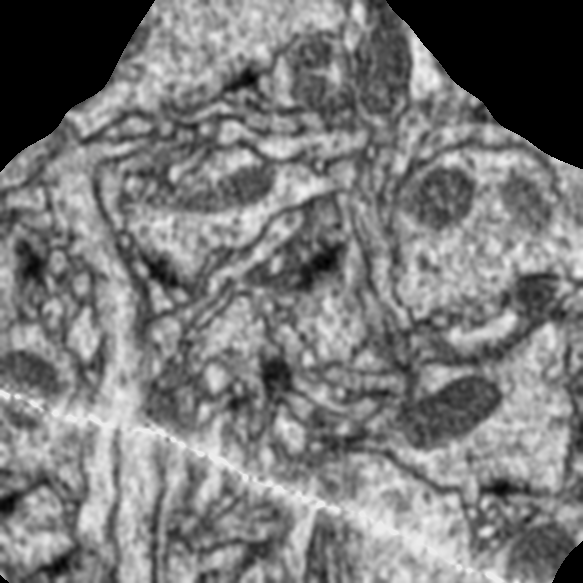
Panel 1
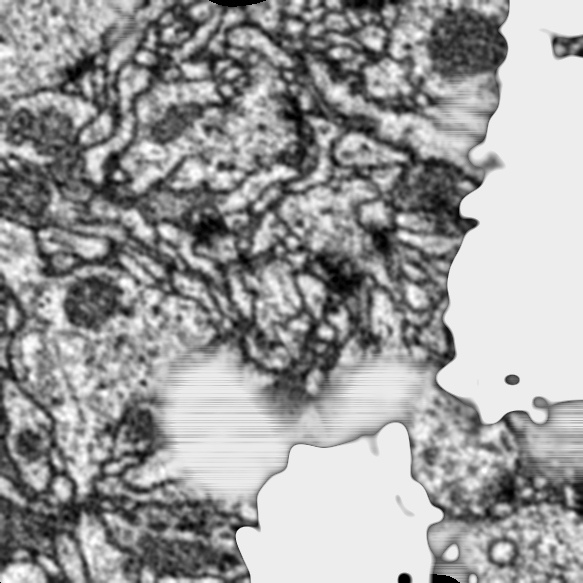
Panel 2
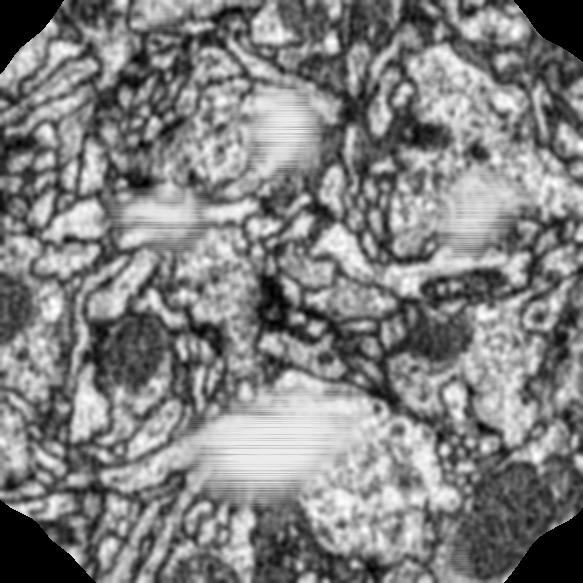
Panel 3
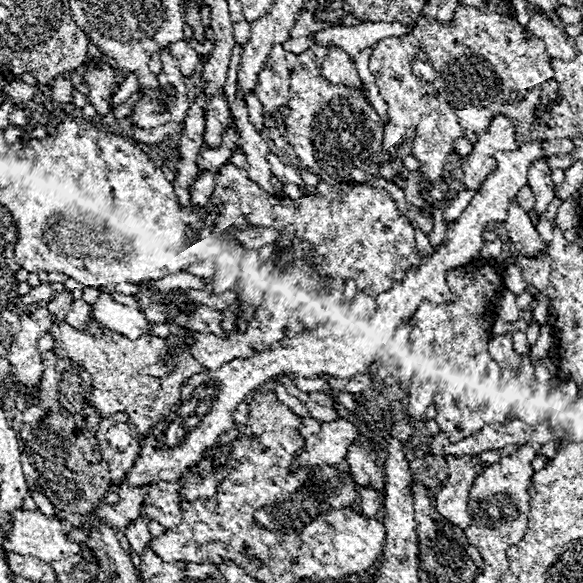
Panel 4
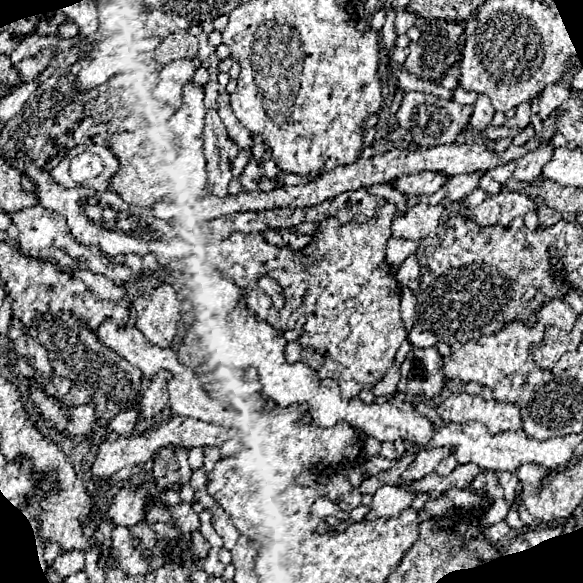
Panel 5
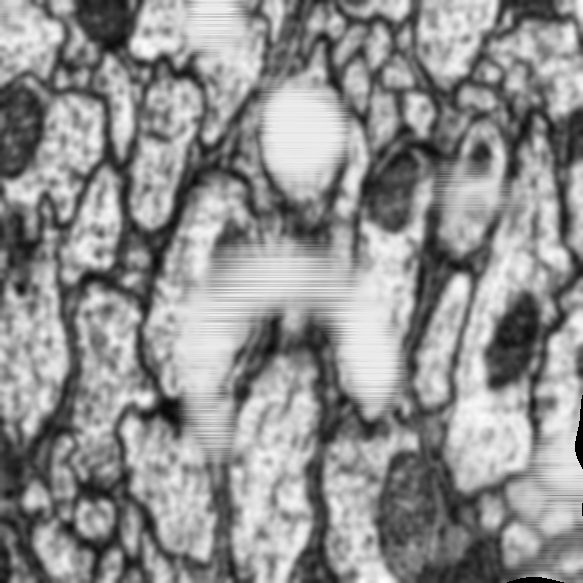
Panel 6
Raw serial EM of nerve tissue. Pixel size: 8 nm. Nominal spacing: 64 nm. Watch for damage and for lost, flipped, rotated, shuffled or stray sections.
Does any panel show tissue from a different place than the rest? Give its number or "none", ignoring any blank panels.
6

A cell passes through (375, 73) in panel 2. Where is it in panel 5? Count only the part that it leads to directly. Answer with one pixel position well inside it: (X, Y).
(462, 408)

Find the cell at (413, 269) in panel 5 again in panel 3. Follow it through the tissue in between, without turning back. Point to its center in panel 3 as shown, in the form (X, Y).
(199, 372)

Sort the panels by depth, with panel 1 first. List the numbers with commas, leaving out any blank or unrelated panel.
1, 2, 3, 4, 5

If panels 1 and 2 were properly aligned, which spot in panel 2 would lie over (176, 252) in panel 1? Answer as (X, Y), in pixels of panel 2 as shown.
(274, 124)

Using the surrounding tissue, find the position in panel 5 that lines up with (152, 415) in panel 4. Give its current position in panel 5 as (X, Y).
(117, 190)

